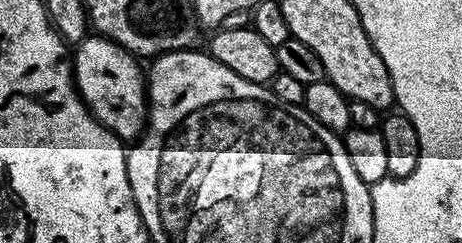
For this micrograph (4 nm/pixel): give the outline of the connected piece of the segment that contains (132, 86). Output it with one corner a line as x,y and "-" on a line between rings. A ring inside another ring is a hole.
97,33
77,44
72,51
74,85
90,114
123,141
134,141
146,129
148,118
148,79
144,67
118,43

